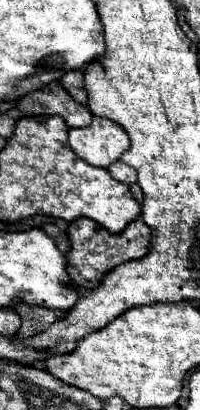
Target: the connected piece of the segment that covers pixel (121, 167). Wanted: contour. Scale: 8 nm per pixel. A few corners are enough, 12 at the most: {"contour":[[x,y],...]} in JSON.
{"contour":[[121,160],[107,170],[115,180],[133,184],[137,180],[135,170]]}

